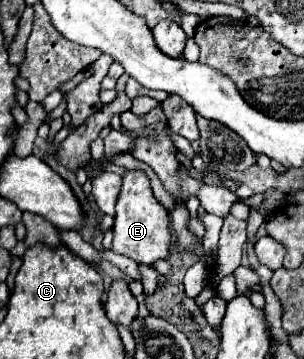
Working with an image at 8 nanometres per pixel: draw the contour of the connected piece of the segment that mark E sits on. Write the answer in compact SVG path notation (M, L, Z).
M126 170L122 176L122 188L116 200L112 250L116 254L134 258L138 264L152 264L154 260L166 258L170 252L170 240L172 240L168 222L170 222L168 210L154 198L150 178L142 170Z

